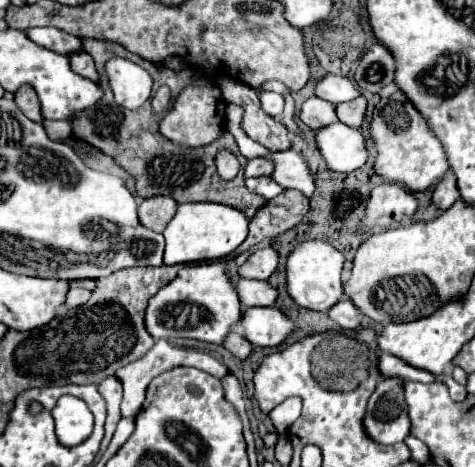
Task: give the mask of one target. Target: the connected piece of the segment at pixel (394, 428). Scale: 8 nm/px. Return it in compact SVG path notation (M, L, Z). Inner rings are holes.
M381 380L369 398L363 418L365 434L381 444L401 442L409 434L409 416L401 390L403 380Z

